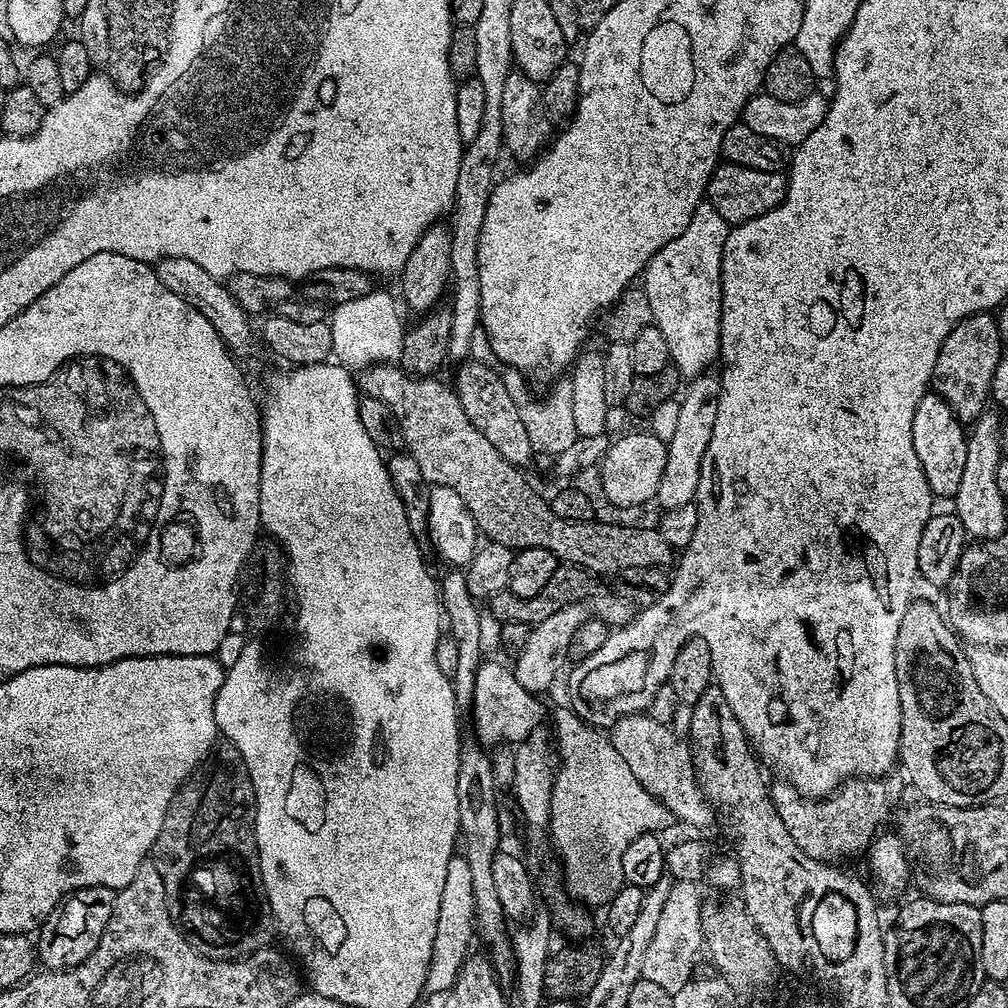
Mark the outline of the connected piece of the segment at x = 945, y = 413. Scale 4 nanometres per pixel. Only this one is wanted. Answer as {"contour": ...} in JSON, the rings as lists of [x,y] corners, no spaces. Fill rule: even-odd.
{"contour":[[[926,394],[914,410],[912,433],[914,454],[918,454],[918,462],[922,462],[922,474],[926,474],[933,497],[956,497],[958,486],[962,486],[962,470],[966,466],[968,437],[965,425],[960,423],[954,410],[940,396]]]}

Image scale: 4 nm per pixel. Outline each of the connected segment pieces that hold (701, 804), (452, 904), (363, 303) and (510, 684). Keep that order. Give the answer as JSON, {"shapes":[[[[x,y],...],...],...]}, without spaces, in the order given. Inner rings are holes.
{"shapes":[[[[650,715],[623,716],[617,720],[610,732],[614,750],[618,750],[626,766],[630,766],[630,774],[638,778],[640,785],[651,796],[665,804],[677,821],[681,820],[692,828],[704,828],[711,822],[714,808],[704,799],[704,791],[696,777],[696,763],[692,760],[689,741],[665,721],[664,725]]],[[[454,854],[450,858],[450,866],[446,866],[446,883],[442,885],[442,906],[438,906],[438,934],[434,934],[434,954],[430,954],[430,970],[426,976],[426,982],[424,983],[425,993],[431,994],[431,992],[437,992],[437,994],[443,994],[452,987],[452,983],[456,981],[456,976],[460,973],[460,968],[464,964],[465,958],[470,955],[470,947],[468,943],[471,942],[472,936],[474,940],[474,921],[476,918],[476,899],[474,898],[474,885],[470,882],[470,866],[468,865],[468,859],[462,854]]],[[[373,290],[362,298],[335,305],[328,318],[332,330],[332,356],[350,370],[363,370],[373,364],[399,361],[405,327],[395,300],[386,292]]],[[[498,661],[481,663],[474,678],[472,695],[472,724],[476,727],[475,739],[481,745],[499,745],[501,742],[519,742],[528,739],[528,735],[537,731],[540,720],[540,704],[535,695],[521,686],[515,671]],[[512,740],[512,741],[508,741]]]]}

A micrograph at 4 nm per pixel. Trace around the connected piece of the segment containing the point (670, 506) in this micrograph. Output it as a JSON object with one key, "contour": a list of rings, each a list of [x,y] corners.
{"contour":[[[703,374],[691,379],[683,389],[684,401],[676,412],[676,425],[672,428],[672,437],[667,437],[666,440],[666,466],[654,499],[656,504],[661,504],[664,512],[678,510],[678,506],[686,506],[696,499],[702,458],[706,454],[706,446],[710,446],[710,434],[714,434],[714,422],[718,419],[720,377],[716,374],[710,375]]]}

